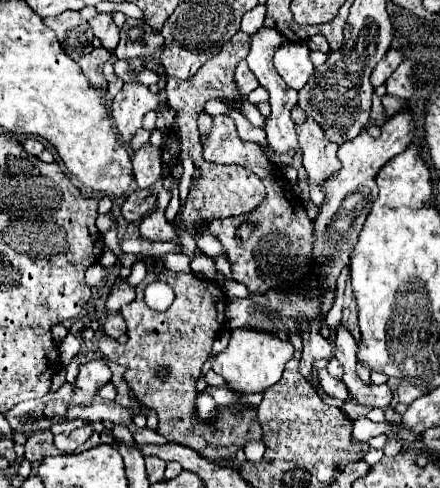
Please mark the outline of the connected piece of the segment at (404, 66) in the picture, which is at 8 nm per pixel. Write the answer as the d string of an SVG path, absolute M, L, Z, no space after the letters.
M403 60L399 64L399 68L389 76L389 80L385 82L387 94L409 100L413 94L413 64L411 60Z

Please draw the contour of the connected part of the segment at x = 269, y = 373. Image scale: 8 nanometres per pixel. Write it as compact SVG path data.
M239 328L239 330L231 330L231 338L229 338L229 346L219 352L211 364L211 370L221 374L229 388L233 388L235 392L259 392L259 390L267 390L273 384L277 384L277 380L281 380L283 368L287 364L287 360L293 358L293 344L287 340L281 340L275 334L265 334L265 330L251 330L251 328Z

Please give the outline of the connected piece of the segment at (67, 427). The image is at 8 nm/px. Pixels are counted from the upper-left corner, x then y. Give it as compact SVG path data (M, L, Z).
M73 420L73 422L69 422L69 424L53 424L53 426L51 426L51 432L53 432L53 434L69 434L69 432L73 432L73 430L77 430L77 428L85 426L85 424L91 424L91 422Z

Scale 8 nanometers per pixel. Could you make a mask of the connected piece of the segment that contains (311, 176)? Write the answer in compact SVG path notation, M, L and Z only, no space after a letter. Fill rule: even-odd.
M307 118L305 124L297 126L297 138L303 152L303 168L307 170L310 201L315 206L321 206L325 200L323 184L341 170L341 162L337 158L339 146L329 142L317 122L311 118Z

